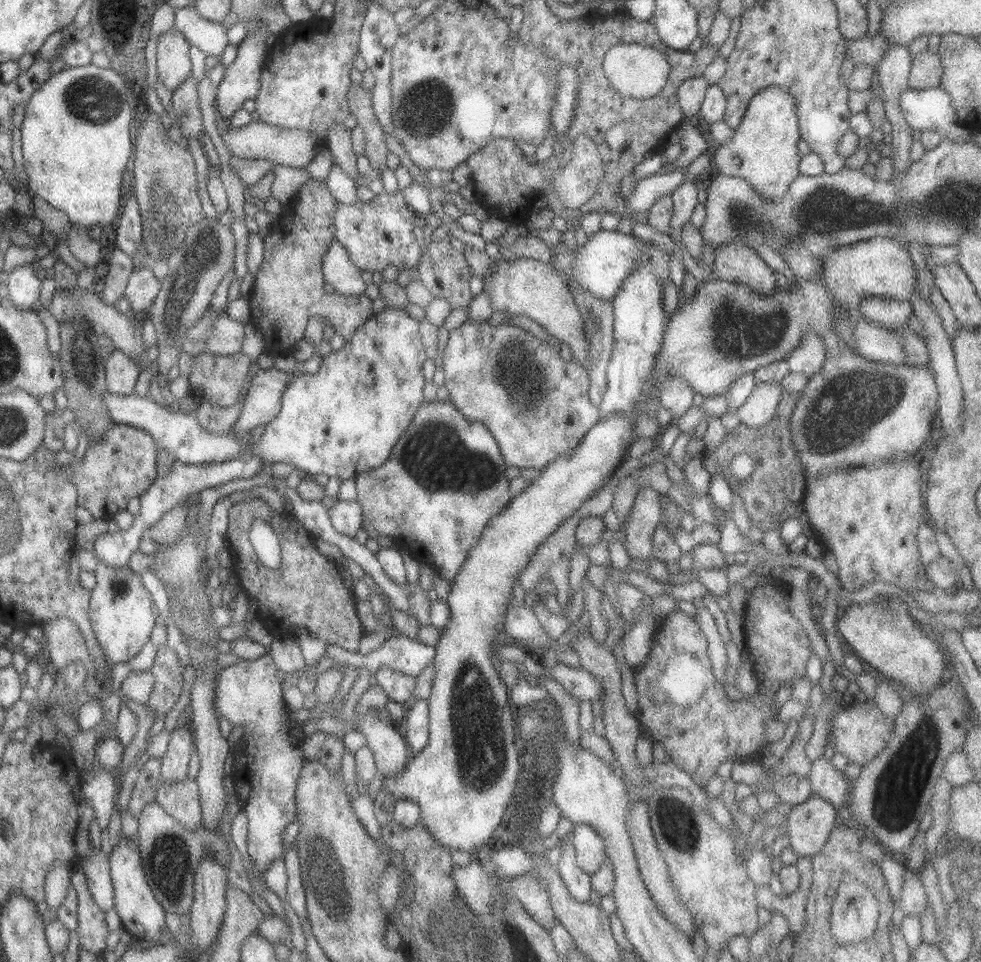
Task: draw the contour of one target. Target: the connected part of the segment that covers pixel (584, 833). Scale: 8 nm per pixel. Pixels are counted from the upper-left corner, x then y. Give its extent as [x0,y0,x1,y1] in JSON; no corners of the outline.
[572,824,605,876]

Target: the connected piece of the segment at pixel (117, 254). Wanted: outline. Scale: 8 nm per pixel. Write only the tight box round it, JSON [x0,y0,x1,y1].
[98,247,135,305]

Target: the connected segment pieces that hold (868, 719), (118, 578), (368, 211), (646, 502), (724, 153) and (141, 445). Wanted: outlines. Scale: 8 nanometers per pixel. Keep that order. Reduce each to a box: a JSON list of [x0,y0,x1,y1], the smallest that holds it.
[[830,701,893,766],[89,562,156,666],[332,189,422,275],[624,486,659,560],[711,87,802,200],[60,424,157,519]]

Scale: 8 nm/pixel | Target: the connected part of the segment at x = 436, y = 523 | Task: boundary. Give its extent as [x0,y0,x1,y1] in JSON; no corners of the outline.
[354,400,512,584]

